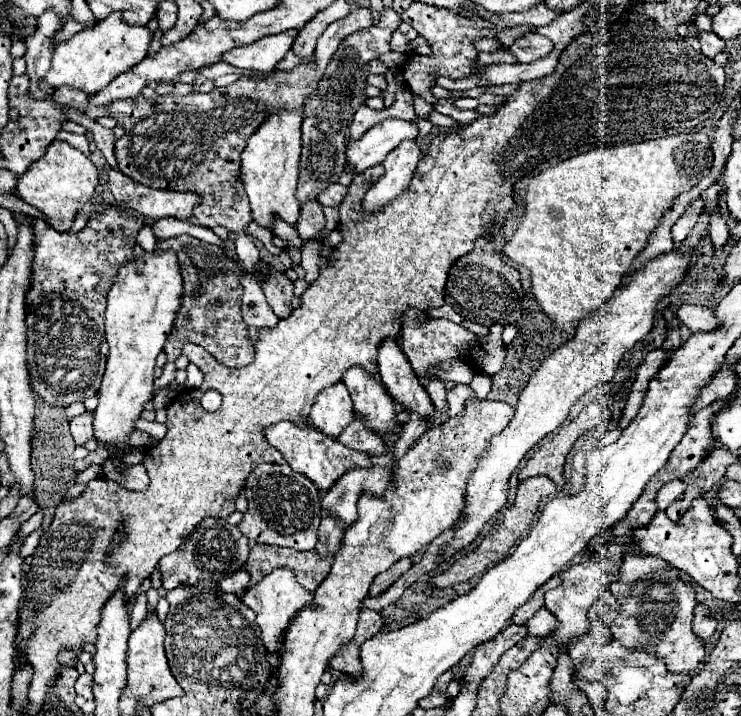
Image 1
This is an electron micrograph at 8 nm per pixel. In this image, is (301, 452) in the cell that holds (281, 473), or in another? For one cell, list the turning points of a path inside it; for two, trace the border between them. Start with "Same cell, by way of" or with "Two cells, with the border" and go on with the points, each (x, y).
Two cells, with the border (285, 463), (288, 463), (292, 470), (301, 472), (301, 475), (306, 475), (311, 480), (311, 483), (316, 485), (319, 493), (322, 494)

